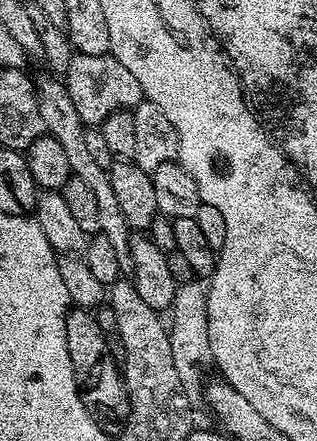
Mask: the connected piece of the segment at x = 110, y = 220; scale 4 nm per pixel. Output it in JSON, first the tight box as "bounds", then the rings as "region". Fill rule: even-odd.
{"bounds":[36,76,134,276],"region":[[[48,76],[36,82],[39,113],[40,118],[43,119],[46,134],[59,140],[63,151],[66,152],[66,158],[71,164],[74,176],[83,179],[83,183],[86,183],[87,187],[94,192],[95,199],[98,200],[100,234],[109,239],[114,246],[114,250],[118,252],[118,262],[122,276],[132,276],[134,263],[129,252],[131,230],[126,221],[126,216],[123,215],[119,203],[116,202],[115,191],[111,188],[108,170],[99,167],[99,163],[95,162],[92,154],[88,153],[87,142],[84,139],[87,126],[79,117],[79,111],[76,111],[64,82],[54,76]]]}

